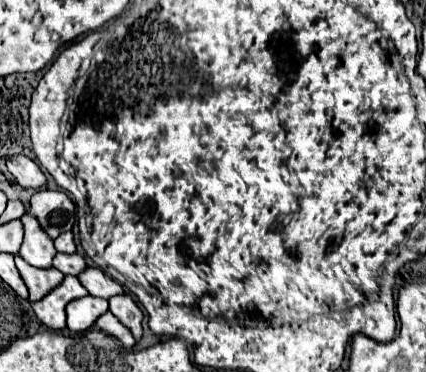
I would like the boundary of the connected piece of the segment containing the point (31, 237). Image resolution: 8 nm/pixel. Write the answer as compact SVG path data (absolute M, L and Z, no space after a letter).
M25 215L21 221L25 227L25 239L21 243L19 255L33 267L51 267L51 261L57 253L57 249L53 247L53 239L47 237L35 217Z

